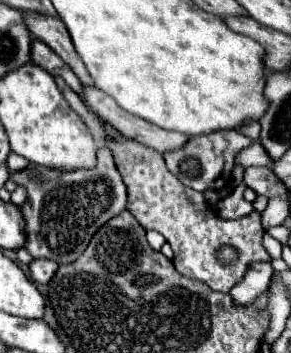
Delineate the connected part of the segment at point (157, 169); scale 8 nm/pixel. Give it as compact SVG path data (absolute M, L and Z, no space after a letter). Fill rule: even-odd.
M110 129L112 143L108 149L114 153L116 167L128 187L128 207L136 215L138 223L144 229L160 231L174 251L174 267L178 273L210 285L214 291L230 291L236 283L242 281L248 267L256 261L270 261L268 251L262 247L262 223L260 213L252 211L246 217L222 219L214 207L206 205L204 195L182 185L168 169L162 155L142 143L122 139L114 129ZM218 245L234 245L240 253L240 259L232 265L220 265L214 261L214 249Z

